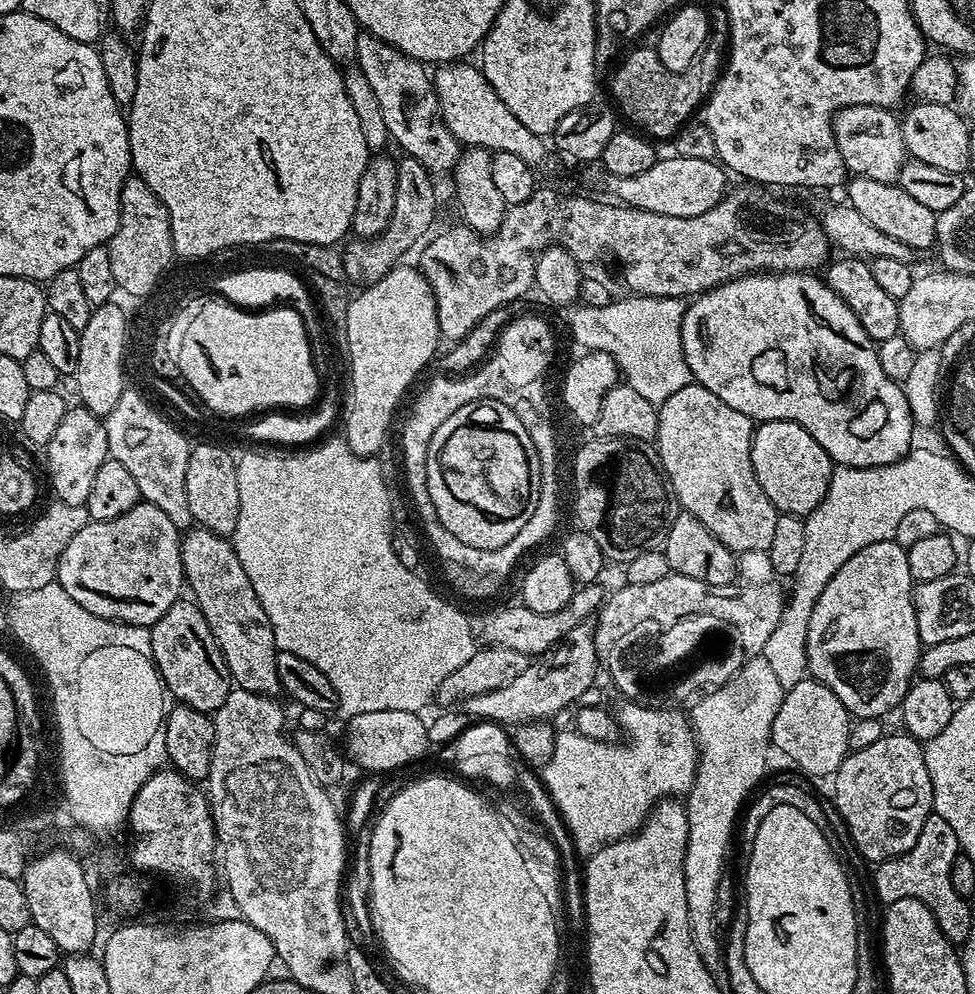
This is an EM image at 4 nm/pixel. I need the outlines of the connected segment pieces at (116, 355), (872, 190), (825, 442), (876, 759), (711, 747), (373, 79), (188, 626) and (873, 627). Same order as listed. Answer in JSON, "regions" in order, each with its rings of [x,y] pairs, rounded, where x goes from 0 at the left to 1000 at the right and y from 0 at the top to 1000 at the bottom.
{"regions":[[[[116,304],[95,309],[92,324],[82,331],[80,372],[76,379],[81,405],[104,421],[111,419],[121,400],[129,393],[127,386],[127,348],[131,344],[131,319],[127,311]]],[[[874,177],[869,182],[869,204],[873,205],[896,231],[905,231],[905,235],[913,235],[913,239],[921,239],[921,243],[929,243],[936,252],[957,248],[960,239],[961,214],[954,211],[954,207],[946,207],[938,199],[933,199],[929,191],[925,191],[922,184],[910,185],[896,183],[896,179],[887,177]]],[[[775,272],[770,276],[759,276],[745,282],[727,294],[719,294],[705,307],[698,322],[699,352],[704,367],[710,373],[710,381],[724,392],[728,392],[728,396],[736,396],[736,400],[741,400],[745,408],[753,408],[753,412],[765,416],[772,425],[809,423],[823,429],[823,433],[827,433],[827,437],[831,437],[831,441],[835,441],[835,445],[839,445],[839,449],[847,453],[854,468],[864,471],[895,471],[921,465],[926,459],[931,458],[937,447],[935,444],[937,424],[933,416],[933,404],[929,404],[926,389],[912,380],[909,372],[905,372],[905,364],[898,355],[899,347],[888,336],[884,324],[880,324],[876,312],[872,312],[872,308],[868,308],[868,304],[864,304],[864,300],[859,300],[859,296],[855,296],[855,292],[851,292],[848,285],[837,278],[840,277],[833,274]]],[[[906,738],[898,746],[888,751],[886,754],[871,756],[863,771],[855,780],[857,786],[857,813],[862,816],[861,824],[866,827],[870,833],[871,839],[874,841],[874,849],[879,855],[890,865],[892,869],[899,869],[905,866],[911,866],[913,863],[921,862],[929,855],[933,855],[942,847],[942,839],[946,835],[946,831],[950,827],[950,823],[957,820],[956,815],[956,784],[950,775],[950,763],[948,762],[948,748],[938,744],[936,740],[930,738],[922,738],[923,740],[913,740]]],[[[781,658],[769,660],[746,689],[719,699],[708,712],[708,727],[710,737],[714,740],[716,764],[710,794],[704,799],[704,920],[708,924],[708,936],[716,964],[720,964],[724,976],[728,976],[728,980],[735,984],[742,983],[745,977],[741,942],[734,939],[734,908],[738,905],[743,868],[747,865],[751,836],[754,838],[757,833],[757,822],[765,806],[776,796],[775,788],[783,783],[788,773],[792,727],[802,710],[805,695],[794,674],[790,674],[790,666],[786,666]]],[[[375,31],[367,36],[364,61],[387,97],[401,142],[407,144],[413,154],[437,166],[441,173],[461,174],[468,166],[474,147],[454,124],[446,84],[438,67]]],[[[193,602],[181,604],[178,610],[174,610],[174,614],[170,614],[170,618],[166,618],[166,622],[162,622],[159,628],[155,629],[154,635],[157,666],[160,667],[160,673],[168,684],[169,693],[175,699],[177,696],[182,700],[179,703],[191,709],[192,712],[221,718],[228,710],[228,706],[232,706],[232,702],[238,696],[240,682],[228,662],[228,654],[224,650],[219,638],[215,638],[215,630],[211,630],[211,622],[207,622],[205,611]]],[[[906,543],[905,545],[896,545],[892,549],[888,549],[884,553],[880,553],[876,557],[876,561],[872,561],[864,569],[864,573],[859,573],[859,577],[855,577],[855,581],[851,581],[851,586],[847,586],[847,590],[843,594],[843,598],[839,602],[839,606],[835,610],[835,614],[831,618],[831,630],[827,638],[827,662],[829,663],[829,676],[832,683],[839,687],[846,688],[851,694],[859,700],[859,705],[864,706],[875,721],[881,723],[907,722],[910,716],[918,717],[923,711],[923,707],[929,702],[931,693],[937,687],[937,681],[941,679],[944,670],[944,658],[946,649],[944,639],[942,638],[942,626],[939,615],[937,614],[937,606],[935,605],[935,597],[937,595],[937,585],[933,577],[933,565],[929,552],[921,549],[918,543]]]]}

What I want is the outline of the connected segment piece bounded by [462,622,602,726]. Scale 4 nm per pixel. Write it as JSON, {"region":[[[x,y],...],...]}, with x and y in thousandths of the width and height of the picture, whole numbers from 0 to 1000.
{"region":[[[600,626],[595,628],[589,634],[585,634],[585,638],[576,646],[576,653],[578,652],[578,664],[566,664],[563,668],[554,668],[558,666],[546,666],[543,667],[539,674],[535,674],[535,678],[531,678],[531,682],[527,682],[527,686],[523,686],[523,690],[515,690],[511,694],[503,694],[498,698],[490,698],[489,700],[483,700],[482,703],[475,705],[475,715],[479,716],[482,721],[487,722],[489,725],[504,724],[506,726],[512,726],[518,730],[532,730],[543,728],[546,725],[561,725],[563,722],[572,720],[578,712],[587,712],[590,709],[590,704],[595,704],[603,695],[607,692],[607,687],[611,684],[611,671],[612,674],[616,671],[616,657],[613,655],[613,641],[609,635],[606,627]]]}

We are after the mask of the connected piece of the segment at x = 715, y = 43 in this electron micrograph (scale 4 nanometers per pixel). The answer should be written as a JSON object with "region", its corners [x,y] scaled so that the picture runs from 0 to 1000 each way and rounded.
{"region":[[[731,31],[726,37],[726,43],[718,51],[718,55],[712,62],[708,62],[708,66],[704,66],[702,72],[683,70],[683,66],[679,66],[675,58],[672,47],[649,47],[631,65],[633,66],[632,73],[628,76],[628,97],[632,100],[631,108],[635,116],[639,120],[641,117],[648,124],[645,126],[649,130],[655,131],[666,139],[684,142],[692,137],[703,125],[711,120],[710,112],[714,108],[715,112],[729,97],[730,90],[734,88],[734,81],[738,79],[741,65],[745,60],[744,48],[748,40],[746,31]]]}

